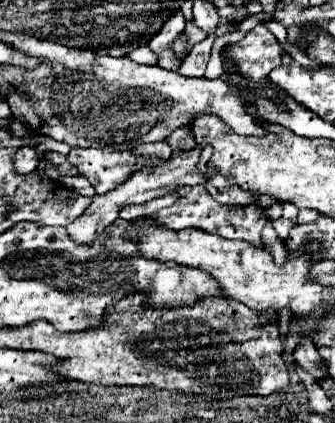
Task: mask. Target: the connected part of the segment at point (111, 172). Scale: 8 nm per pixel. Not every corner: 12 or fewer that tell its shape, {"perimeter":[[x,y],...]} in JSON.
{"perimeter":[[73,147],[67,161],[101,195],[135,173],[131,151]]}

